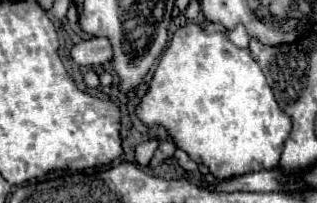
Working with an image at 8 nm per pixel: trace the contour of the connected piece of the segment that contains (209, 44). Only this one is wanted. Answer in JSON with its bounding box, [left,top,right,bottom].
[137,23,291,179]

